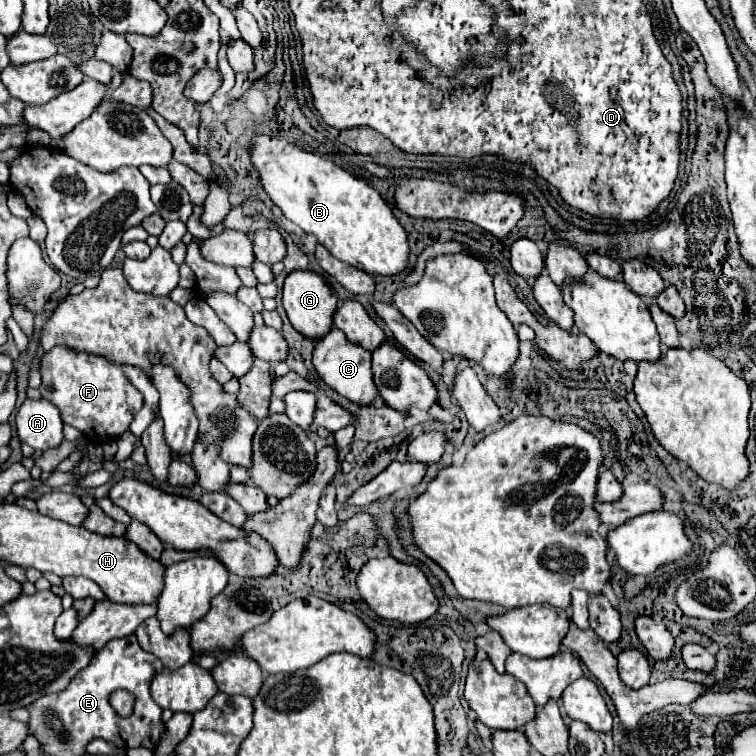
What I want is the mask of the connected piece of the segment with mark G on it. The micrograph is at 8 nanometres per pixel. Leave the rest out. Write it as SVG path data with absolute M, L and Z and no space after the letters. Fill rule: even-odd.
M293 271L287 275L283 285L283 307L297 333L307 339L321 339L333 329L333 313L337 309L337 295L327 281L315 271Z

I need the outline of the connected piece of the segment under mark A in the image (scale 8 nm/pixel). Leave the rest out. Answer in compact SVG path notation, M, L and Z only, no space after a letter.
M25 399L17 411L17 435L21 443L31 445L35 451L59 447L63 441L63 421L57 407L53 407L53 403L49 403L47 399Z

